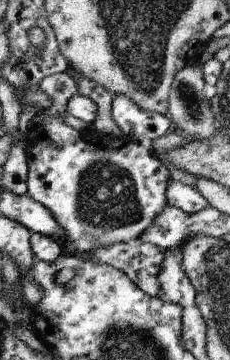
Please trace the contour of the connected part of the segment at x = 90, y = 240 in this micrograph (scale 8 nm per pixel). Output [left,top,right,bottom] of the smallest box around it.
[25,71,169,257]

